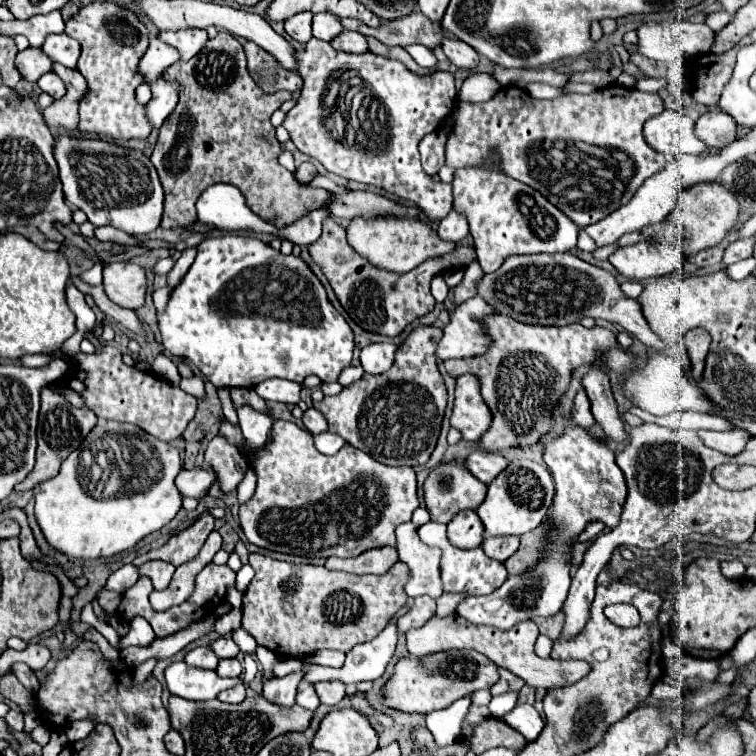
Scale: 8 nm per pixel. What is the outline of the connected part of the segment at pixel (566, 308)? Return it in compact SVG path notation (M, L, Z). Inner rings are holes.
M572 252L564 254L524 254L506 258L506 262L494 272L484 274L476 284L476 292L502 316L514 318L526 324L542 326L566 326L580 322L584 316L602 318L614 324L620 324L626 332L636 336L640 342L652 348L666 346L646 324L640 304L632 298L626 298L616 282L616 278L592 266Z

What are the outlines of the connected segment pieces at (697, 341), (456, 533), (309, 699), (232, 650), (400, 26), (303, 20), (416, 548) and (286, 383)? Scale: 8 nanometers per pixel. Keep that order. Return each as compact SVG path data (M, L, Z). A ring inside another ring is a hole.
M702 328L698 330L688 330L684 334L684 344L688 348L688 356L692 362L692 378L700 380L702 370L704 370L704 360L710 348L710 334L704 332Z
M462 510L448 522L448 540L452 546L470 550L484 540L484 524L474 510Z
M300 682L300 686L298 686L298 694L296 694L296 704L302 706L302 708L306 708L306 710L312 710L312 712L318 708L320 700L318 700L318 696L316 696L312 684L308 684L308 682Z
M222 636L222 638L214 640L210 644L210 648L214 650L214 654L218 658L236 658L238 656L238 646L234 644L234 640L230 636Z
M420 10L403 18L390 21L380 28L370 28L358 20L344 18L342 20L344 30L354 30L364 36L374 36L386 46L404 46L404 44L422 44L426 48L434 48L440 44L442 28L438 22L430 22Z
M302 12L302 14L296 14L294 18L288 18L288 20L284 22L286 34L290 34L294 40L306 44L306 42L312 38L312 32L310 32L310 30L312 30L312 26L310 26L312 16L314 16L314 14L310 14L310 12Z
M406 522L396 528L396 550L398 558L408 564L412 578L406 584L408 596L420 596L428 594L432 598L438 598L442 594L442 582L440 582L440 550L424 546L416 534L416 526L412 522Z
M274 378L274 380L260 382L254 390L264 400L274 400L274 402L284 402L284 404L298 404L300 388L302 386L298 382Z

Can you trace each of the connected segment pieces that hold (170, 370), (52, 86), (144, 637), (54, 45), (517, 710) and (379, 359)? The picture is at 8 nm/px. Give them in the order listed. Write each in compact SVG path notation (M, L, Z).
M158 352L156 360L152 362L152 370L154 370L162 380L170 382L170 386L178 386L180 380L182 380L176 364L174 364L172 358L168 358L164 352Z
M48 72L46 76L40 76L38 86L40 86L40 90L42 90L42 92L50 94L52 98L62 98L62 96L66 94L64 82L62 82L54 72Z
M136 616L130 622L130 632L128 636L122 638L122 646L148 646L156 638L152 626L146 622L146 618Z
M52 34L44 40L40 48L52 62L60 62L68 68L76 68L76 60L80 56L80 44L68 34Z
M518 702L506 716L504 716L504 722L512 724L512 726L518 726L518 730L524 734L524 738L528 742L536 740L538 734L542 732L544 728L544 722L542 722L542 716L538 714L538 710L530 704L522 704Z
M368 344L368 346L364 346L360 352L360 362L362 362L364 372L382 374L382 372L390 370L390 366L394 364L396 350L398 350L398 346L394 346L394 344Z

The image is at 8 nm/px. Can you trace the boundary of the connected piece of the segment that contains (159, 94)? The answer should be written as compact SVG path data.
M160 78L152 84L152 98L144 106L146 118L152 124L152 128L160 128L162 122L168 118L168 114L174 110L178 102L178 86L172 82L166 82Z

